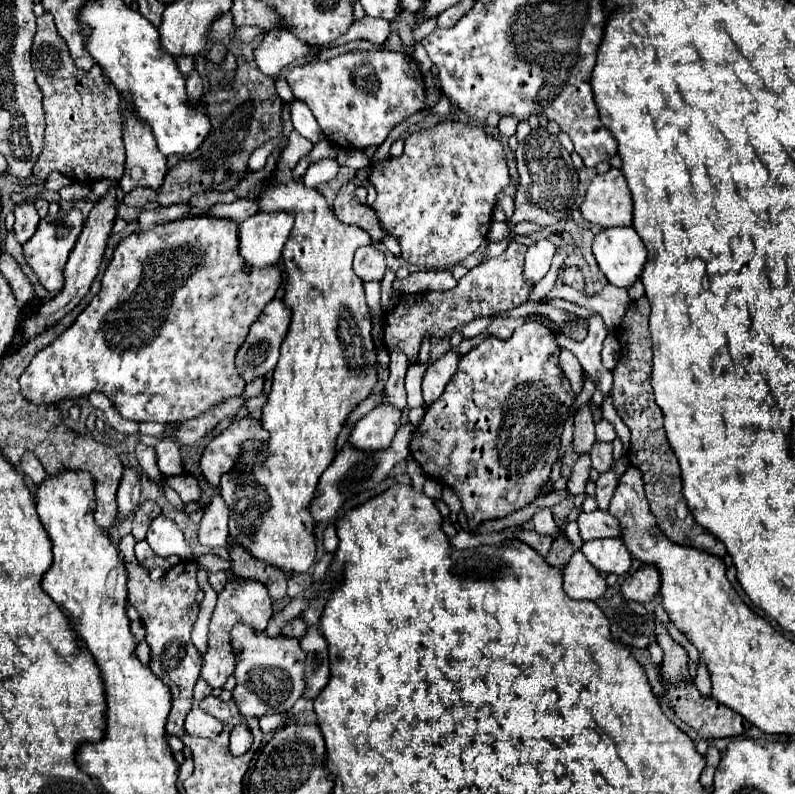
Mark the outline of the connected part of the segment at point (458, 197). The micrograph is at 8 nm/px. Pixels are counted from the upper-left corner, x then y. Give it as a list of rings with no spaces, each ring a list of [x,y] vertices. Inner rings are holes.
[[[438,122],[436,126],[412,132],[406,138],[402,156],[378,160],[370,168],[368,182],[376,188],[372,208],[384,232],[400,242],[402,258],[430,270],[444,270],[458,264],[486,240],[498,196],[512,184],[502,142],[480,126],[462,122]]]

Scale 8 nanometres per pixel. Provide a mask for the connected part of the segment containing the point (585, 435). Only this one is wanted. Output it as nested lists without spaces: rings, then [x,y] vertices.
[[[584,402],[578,408],[578,414],[574,418],[574,448],[578,454],[590,452],[590,446],[596,442],[594,436],[594,420],[592,420],[592,410],[590,402]]]

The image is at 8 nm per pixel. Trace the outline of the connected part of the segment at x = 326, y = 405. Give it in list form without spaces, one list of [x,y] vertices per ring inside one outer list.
[[[292,132],[288,146],[282,150],[278,168],[270,180],[270,186],[264,188],[260,198],[260,210],[288,210],[294,212],[294,228],[290,238],[284,244],[282,262],[288,272],[286,284],[286,304],[292,308],[292,322],[288,336],[282,344],[280,360],[274,370],[274,384],[268,396],[268,402],[262,406],[262,424],[270,432],[268,444],[248,442],[246,452],[236,462],[232,472],[222,476],[220,494],[230,508],[230,536],[242,546],[234,544],[230,548],[232,570],[242,578],[260,580],[266,584],[270,598],[276,602],[286,596],[286,574],[308,572],[316,556],[316,538],[314,538],[314,518],[310,516],[310,502],[316,492],[316,484],[322,472],[332,464],[336,456],[336,438],[344,428],[350,412],[372,392],[378,382],[378,362],[374,340],[370,336],[372,320],[362,288],[362,280],[352,268],[354,252],[360,246],[368,246],[370,236],[358,228],[342,224],[332,208],[328,208],[324,196],[314,188],[306,188],[302,182],[292,180],[292,168],[302,156],[312,150],[312,144],[304,140],[298,132]]]

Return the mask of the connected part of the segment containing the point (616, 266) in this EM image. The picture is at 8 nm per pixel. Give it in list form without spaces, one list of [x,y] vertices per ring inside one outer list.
[[[632,226],[604,228],[596,234],[592,252],[608,282],[626,290],[640,278],[648,260],[646,246]]]

